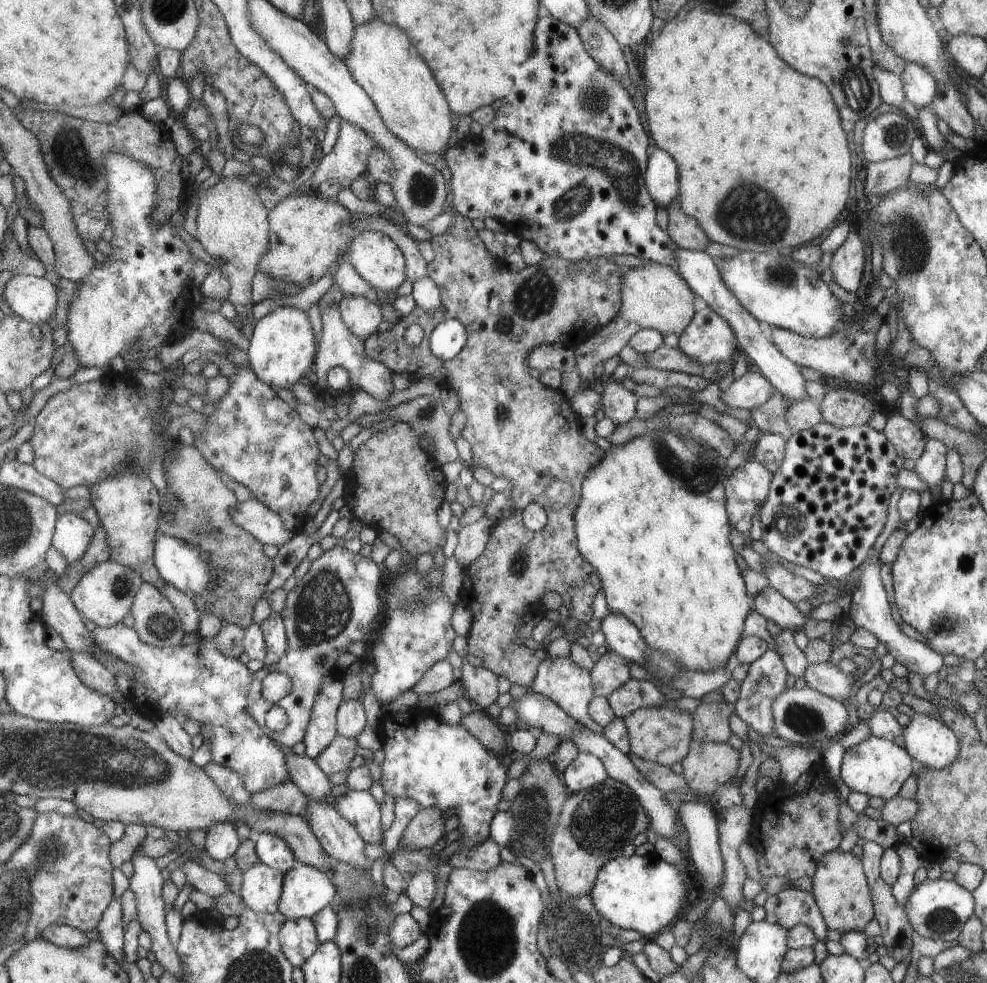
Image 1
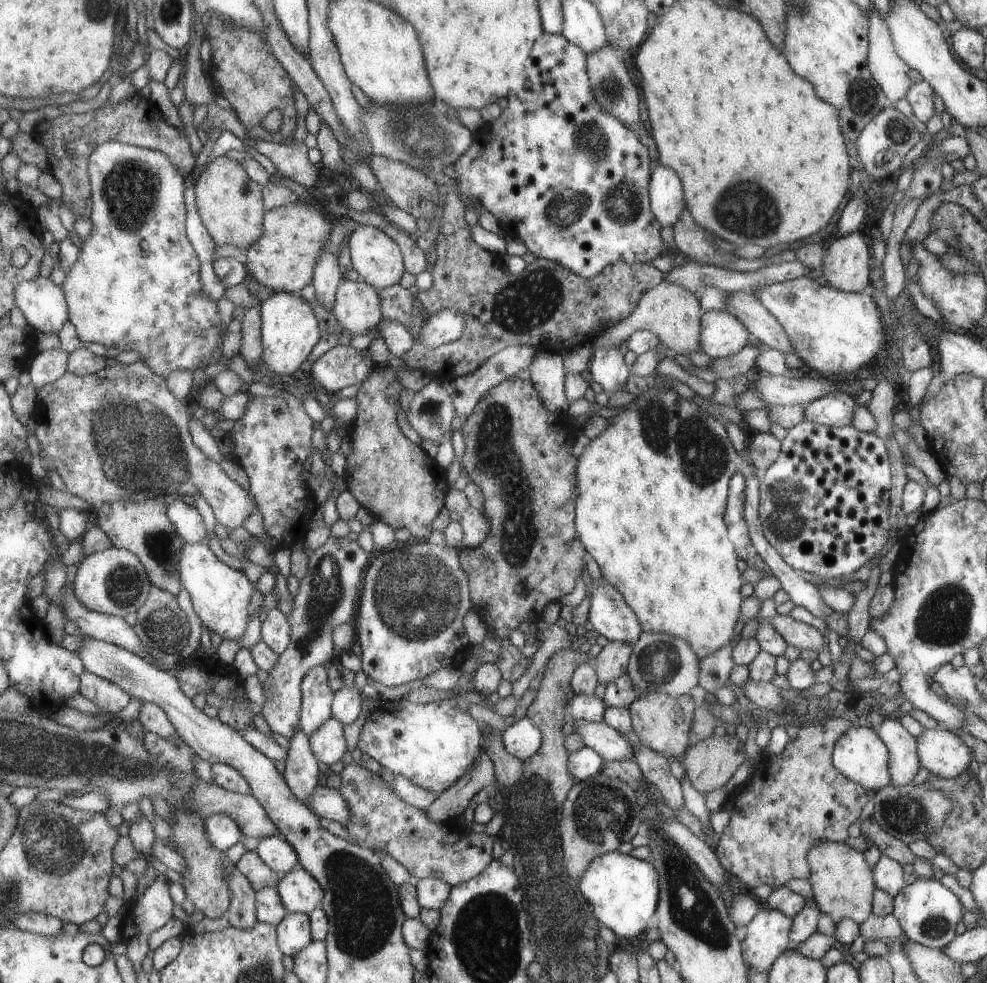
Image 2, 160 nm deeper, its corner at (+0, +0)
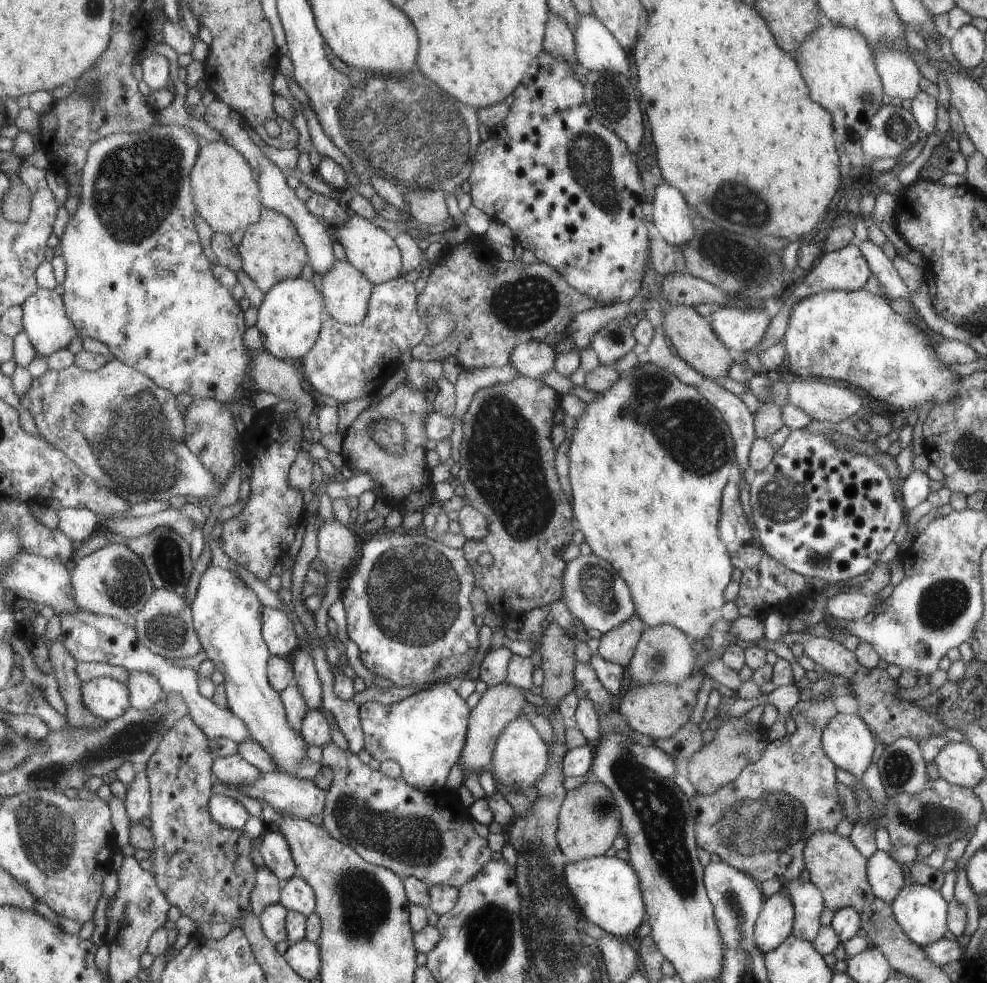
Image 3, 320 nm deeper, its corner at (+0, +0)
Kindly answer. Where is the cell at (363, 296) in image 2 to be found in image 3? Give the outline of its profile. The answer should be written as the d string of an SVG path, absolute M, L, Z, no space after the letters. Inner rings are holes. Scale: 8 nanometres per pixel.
M347 258L337 260L322 276L327 315L342 323L362 323L369 315L374 284Z

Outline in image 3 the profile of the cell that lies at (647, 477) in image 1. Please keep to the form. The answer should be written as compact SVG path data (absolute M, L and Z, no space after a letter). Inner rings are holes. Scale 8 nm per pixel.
M636 356L638 362L631 369L621 371L615 382L596 398L585 405L579 418L576 418L574 432L567 448L568 478L570 482L571 508L574 508L575 520L579 523L580 538L583 539L593 554L609 560L615 572L622 577L630 589L633 597L635 614L642 624L647 627L668 624L684 632L693 643L699 642L713 626L713 622L721 616L723 606L723 588L731 580L731 560L726 545L719 540L717 532L718 520L721 518L722 488L729 480L731 466L735 462L733 456L734 439L730 435L730 427L723 420L722 413L718 411L691 385L683 384L676 376L657 368L655 364L644 356Z

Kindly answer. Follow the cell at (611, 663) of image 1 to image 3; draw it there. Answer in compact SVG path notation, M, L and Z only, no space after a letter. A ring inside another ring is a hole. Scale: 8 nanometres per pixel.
M631 615L625 623L611 631L604 632L599 640L596 653L606 661L621 665L625 668L634 655L639 637L647 626L642 624L640 618Z

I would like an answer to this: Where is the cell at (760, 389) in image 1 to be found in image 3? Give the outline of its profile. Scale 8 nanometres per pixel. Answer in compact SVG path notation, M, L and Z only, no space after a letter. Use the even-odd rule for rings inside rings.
M803 377L788 378L788 399L787 402L803 409L813 420L829 420L830 422L841 422L848 416L854 416L862 406L862 392L855 388L843 388L825 384L825 382L813 381L811 378Z

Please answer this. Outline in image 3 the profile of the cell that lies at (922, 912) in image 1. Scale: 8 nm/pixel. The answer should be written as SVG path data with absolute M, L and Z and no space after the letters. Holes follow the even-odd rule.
M912 882L903 886L889 905L897 924L911 942L922 947L943 938L947 929L947 902L938 891Z

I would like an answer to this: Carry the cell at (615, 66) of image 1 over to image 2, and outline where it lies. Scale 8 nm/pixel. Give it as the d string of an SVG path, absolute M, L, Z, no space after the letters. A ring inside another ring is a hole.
M607 44L596 53L587 55L586 72L590 79L591 90L593 90L594 99L600 104L604 113L611 113L618 118L627 128L636 130L636 123L639 120L639 94L631 78L627 75L627 70L623 61L615 56L615 48Z

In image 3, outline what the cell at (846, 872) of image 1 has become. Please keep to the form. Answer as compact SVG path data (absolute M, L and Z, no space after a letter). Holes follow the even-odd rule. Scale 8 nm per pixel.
M815 831L806 840L805 850L802 851L805 868L811 881L821 893L822 905L835 912L843 907L854 908L858 914L870 906L873 892L870 883L865 880L865 858L853 846L849 837L840 836L833 831Z

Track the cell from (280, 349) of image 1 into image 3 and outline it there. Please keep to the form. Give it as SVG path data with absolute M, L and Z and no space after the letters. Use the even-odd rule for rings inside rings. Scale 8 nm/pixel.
M299 275L282 280L266 293L255 325L264 336L263 348L277 358L300 363L317 344L326 316L322 289Z

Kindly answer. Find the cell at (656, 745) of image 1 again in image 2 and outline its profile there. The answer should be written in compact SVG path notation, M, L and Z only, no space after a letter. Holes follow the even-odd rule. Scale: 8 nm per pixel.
M653 692L640 694L633 703L629 703L628 714L631 727L633 732L637 735L637 738L653 752L662 754L667 760L673 760L673 757L676 756L681 758L681 756L685 754L687 746L689 746L688 734L693 724L694 708L695 704L689 693L674 697L667 693Z

